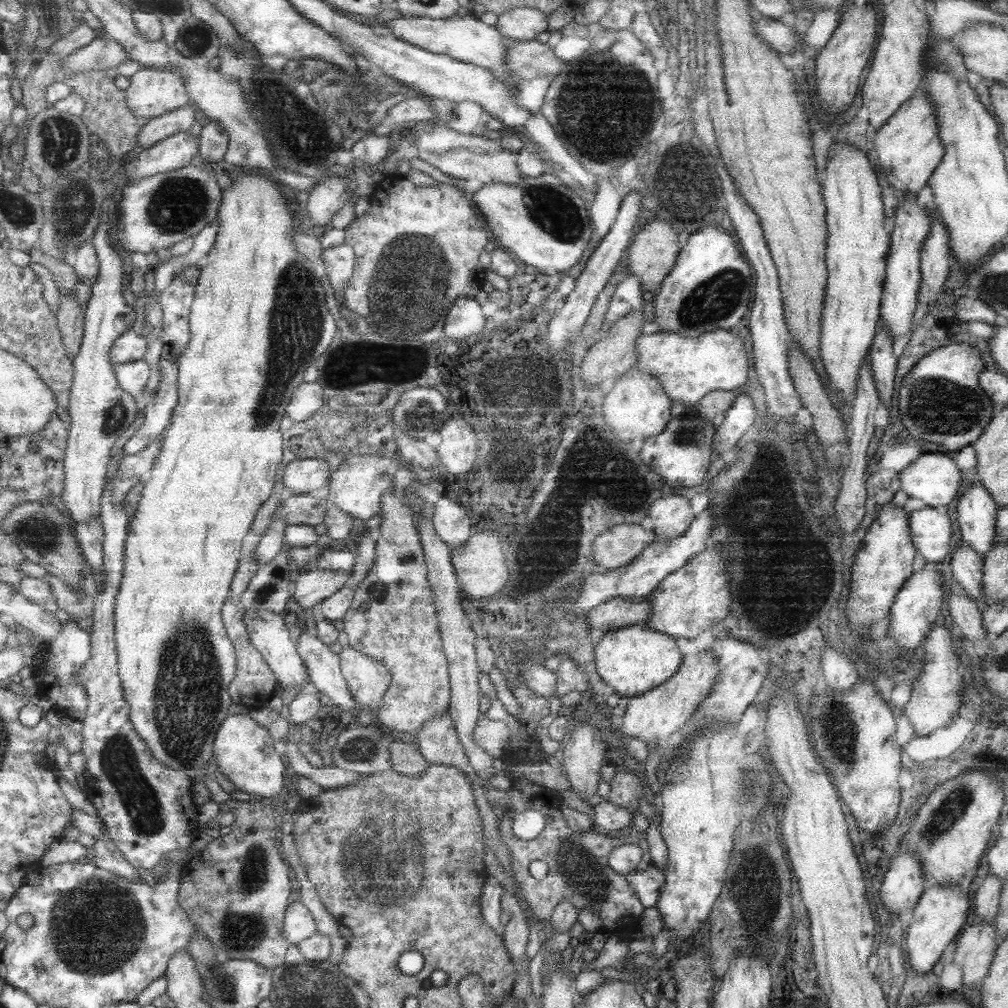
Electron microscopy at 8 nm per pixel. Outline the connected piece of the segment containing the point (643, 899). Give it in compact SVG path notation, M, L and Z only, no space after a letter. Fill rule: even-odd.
M650 864L644 872L632 872L626 876L643 907L656 907L664 881L662 872Z

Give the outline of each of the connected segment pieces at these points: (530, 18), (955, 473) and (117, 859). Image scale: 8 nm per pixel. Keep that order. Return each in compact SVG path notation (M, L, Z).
M526 7L511 8L498 15L495 27L512 41L534 40L547 31L547 16L540 11Z
M921 452L895 478L895 489L906 493L910 498L924 502L926 507L945 509L960 492L961 474L958 465L951 459L950 453Z
M107 829L104 838L99 840L93 849L95 850L93 861L100 868L127 878L129 881L142 883L138 876L137 867L126 858L123 850L114 843L114 840L111 838L110 832Z

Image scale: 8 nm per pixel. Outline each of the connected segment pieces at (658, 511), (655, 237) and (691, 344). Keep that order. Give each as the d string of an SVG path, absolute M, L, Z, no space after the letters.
M668 496L664 500L656 500L650 506L648 516L656 538L678 538L695 519L689 498L684 496Z
M662 220L650 222L642 232L634 234L636 238L632 240L626 250L628 275L638 278L642 293L652 293L656 295L661 289L662 282L674 268L678 253L682 248L682 242L678 240L678 234L672 226L668 226Z
M718 328L694 338L682 336L680 332L640 334L636 339L636 345L638 345L638 360L636 360L635 368L657 378L666 396L671 398L672 402L681 402L688 409L691 409L708 392L714 390L728 392L740 388L746 384L751 367L748 342L742 343L742 339L731 329Z

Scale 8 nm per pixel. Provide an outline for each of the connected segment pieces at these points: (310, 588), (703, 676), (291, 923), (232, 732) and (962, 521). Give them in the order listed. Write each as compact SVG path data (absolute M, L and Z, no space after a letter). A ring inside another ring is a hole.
M303 569L299 579L294 584L293 606L299 605L303 609L325 603L349 582L352 572L342 570Z
M709 647L700 648L694 655L683 656L676 674L664 684L645 692L644 695L627 700L623 723L619 730L626 740L633 736L647 744L648 758L642 773L647 778L650 798L658 796L661 792L657 780L658 767L666 763L666 756L670 756L670 751L681 739L682 731L691 723L697 708L709 695L717 674L717 660L709 654Z
M296 901L290 908L285 922L285 935L293 945L299 945L304 939L319 931L315 916L303 902Z
M248 711L229 715L221 730L217 734L215 744L217 754L217 769L225 774L238 790L252 795L252 797L268 801L281 794L286 785L288 764L275 744L272 733L258 724Z
M976 480L958 497L955 514L960 538L983 557L994 546L998 506L993 496Z

